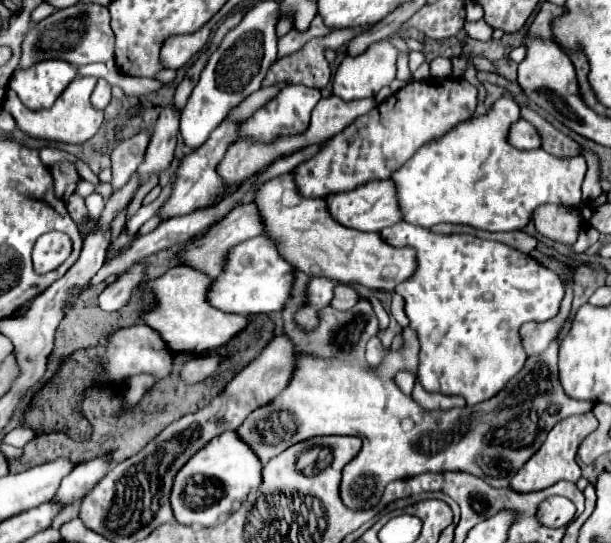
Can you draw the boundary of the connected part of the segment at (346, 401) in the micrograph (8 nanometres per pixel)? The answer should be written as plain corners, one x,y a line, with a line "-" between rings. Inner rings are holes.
298,295
298,299
294,297
294,303
288,309
286,321
284,321
284,335
294,337
294,345
296,345
296,369
292,371
292,381
288,383
288,389
284,393
280,393
272,403
266,405
268,411
288,411
294,417
294,435
288,435
284,441
280,441
280,445
268,445
264,443
256,421
262,419
266,415
266,411
256,411
252,413
238,429
238,437
252,447
252,451
260,457
260,463
268,463
272,457
276,457
278,453
282,453
284,449
288,449
290,445
302,441
302,439
310,439
316,435
358,435
362,439
362,449
356,455
354,461
348,463
348,467
344,467
342,473
342,483
340,483
340,499
344,501
344,505
348,509
372,509
388,483
396,481
396,479
408,479
414,475
422,475
422,473
440,473
440,471
466,471
472,473
476,477
486,479
488,485
492,487
508,487
512,475
538,451
538,447
542,445
544,437
548,435
548,431
562,421
562,417
574,415
576,411
584,413
588,411
590,403
586,401
574,401
570,397
566,397
562,393
562,399
550,399
550,403
542,401
538,403
538,375
536,375
536,365
558,365
558,359
528,359
526,361
526,371
532,367
532,379
528,375
516,375
506,389
502,389
498,395
494,395
488,401
482,401
474,407
456,407
456,409
446,409
446,411
424,411
422,407
416,405
416,401
412,397
406,397
394,383
394,375
402,369
402,361
396,361
396,353
388,355
386,361
380,367
370,367
364,359
364,345
360,341
368,341
370,337
374,337
378,333
378,319
372,311
372,305
362,299
358,301
350,311
336,311
332,307
326,307
320,311
320,325
316,327
314,333
300,333
300,329
294,323
294,311
298,307
302,307
304,303
304,295
-
402,419
412,419
414,421
414,429
412,431
404,431
402,429

